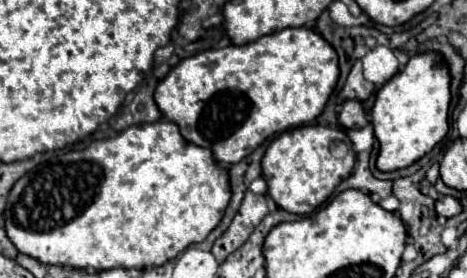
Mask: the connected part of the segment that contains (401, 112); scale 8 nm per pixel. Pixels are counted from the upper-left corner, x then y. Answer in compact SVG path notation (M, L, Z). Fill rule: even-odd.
M423 53L409 59L403 71L399 71L387 85L383 85L371 107L371 125L375 139L379 141L377 169L383 173L409 167L423 155L427 155L449 131L449 69L437 53Z

